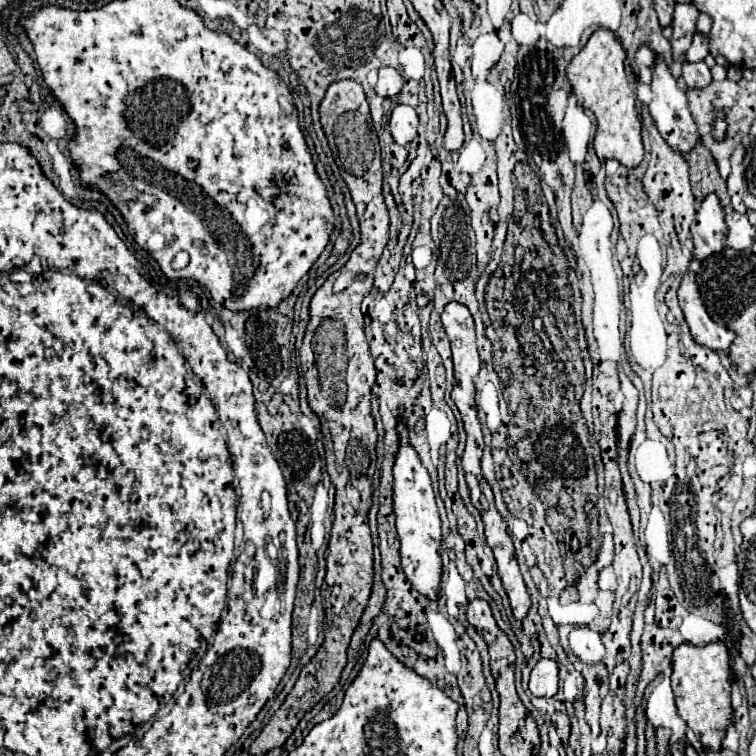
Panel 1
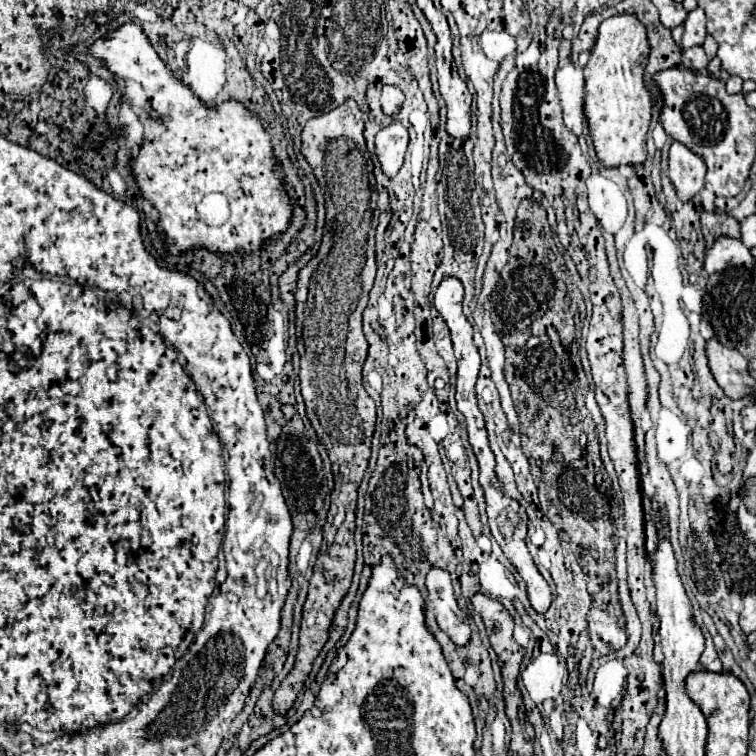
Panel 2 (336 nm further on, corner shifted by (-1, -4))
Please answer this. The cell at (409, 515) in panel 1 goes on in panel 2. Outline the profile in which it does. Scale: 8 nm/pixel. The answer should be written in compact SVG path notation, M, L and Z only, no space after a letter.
M432 567L426 575L426 587L428 597L434 607L434 615L438 621L438 627L454 641L454 645L464 647L470 641L470 619L456 603L452 581L448 571L442 571L438 567Z

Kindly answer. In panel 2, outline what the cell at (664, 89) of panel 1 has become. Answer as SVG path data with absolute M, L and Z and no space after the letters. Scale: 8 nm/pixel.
M674 141L670 147L670 181L678 193L678 199L688 203L704 189L706 165L704 161L686 149L682 143Z

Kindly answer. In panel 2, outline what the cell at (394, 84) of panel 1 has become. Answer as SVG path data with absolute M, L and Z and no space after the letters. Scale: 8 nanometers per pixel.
M384 87L382 91L382 111L386 115L396 115L404 103L404 93L398 87Z

